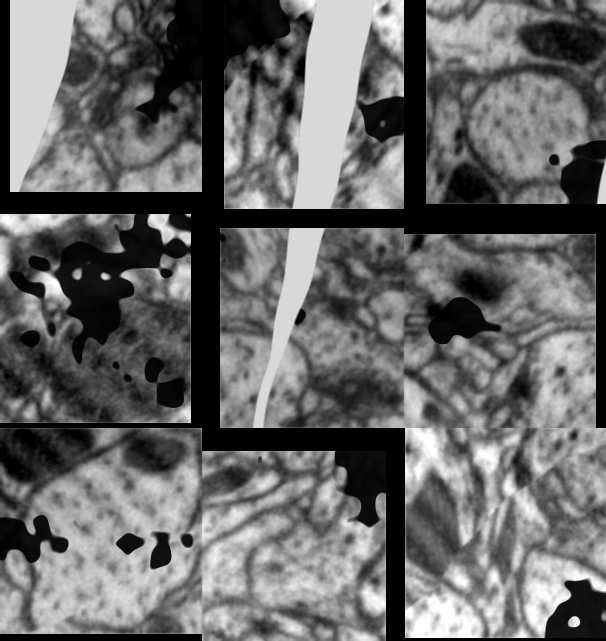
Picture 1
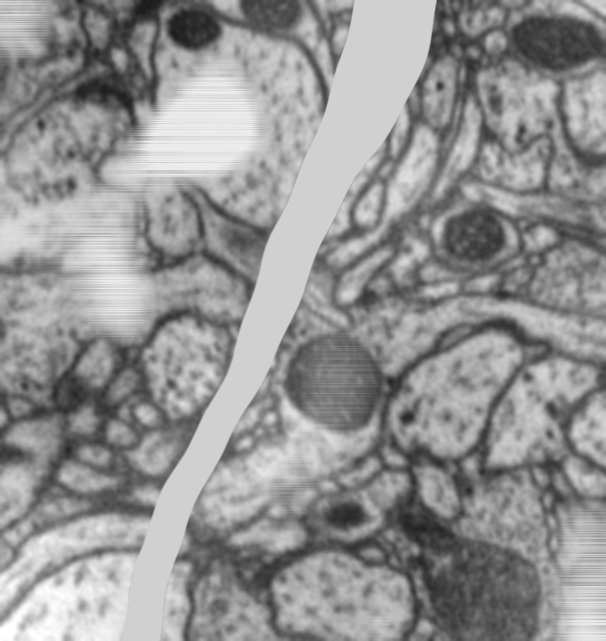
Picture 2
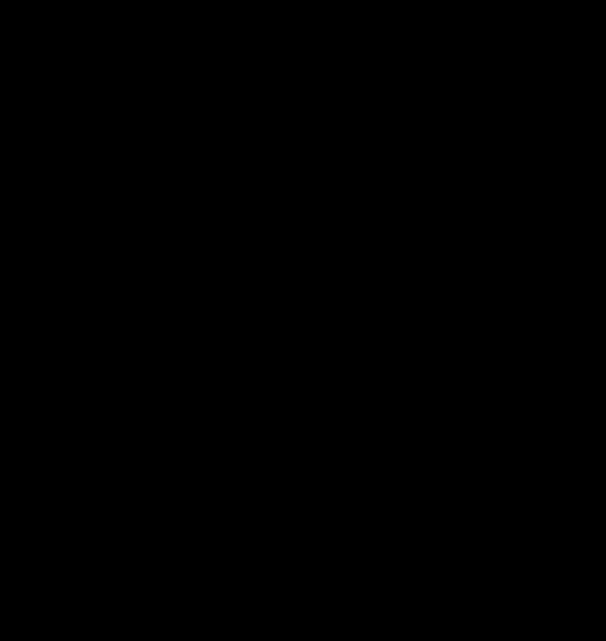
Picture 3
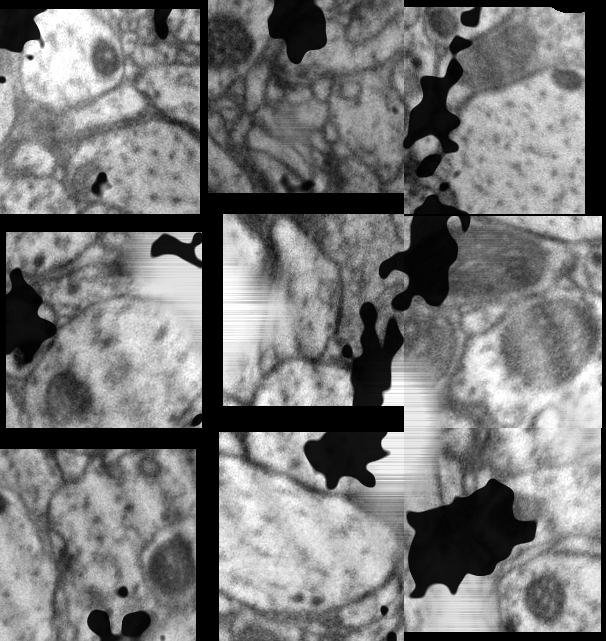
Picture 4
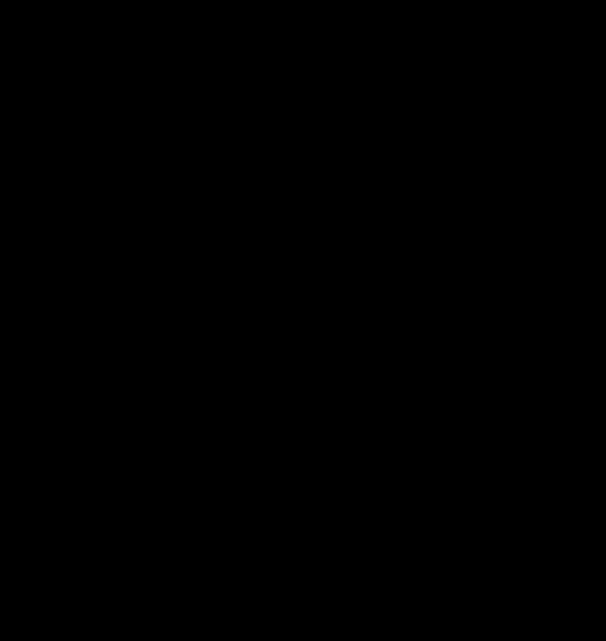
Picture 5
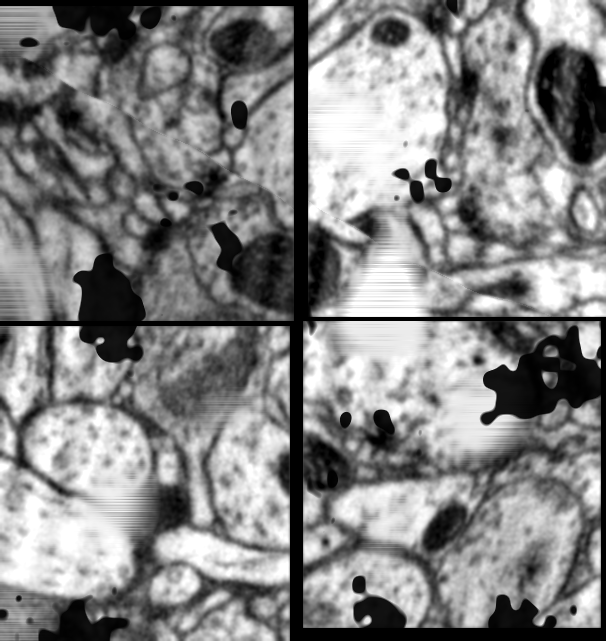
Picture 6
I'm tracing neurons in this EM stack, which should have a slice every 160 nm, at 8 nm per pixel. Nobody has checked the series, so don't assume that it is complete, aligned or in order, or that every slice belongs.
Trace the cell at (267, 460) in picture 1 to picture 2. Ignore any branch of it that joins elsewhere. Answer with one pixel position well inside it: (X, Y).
(471, 24)

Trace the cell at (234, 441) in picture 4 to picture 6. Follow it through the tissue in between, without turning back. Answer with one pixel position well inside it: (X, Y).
(6, 440)

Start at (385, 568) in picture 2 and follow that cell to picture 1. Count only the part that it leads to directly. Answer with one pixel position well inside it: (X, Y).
(522, 125)

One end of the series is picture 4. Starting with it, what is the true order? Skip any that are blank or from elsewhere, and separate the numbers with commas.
4, 6, 1, 2

